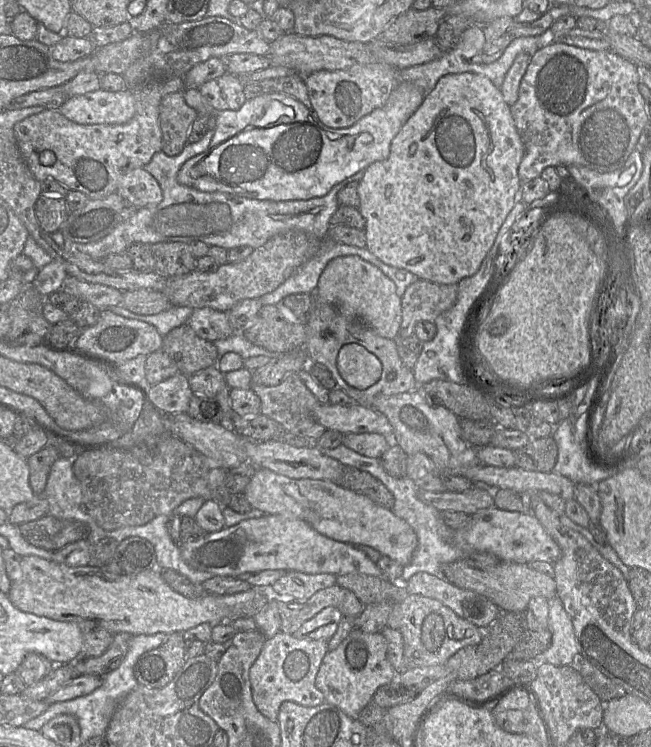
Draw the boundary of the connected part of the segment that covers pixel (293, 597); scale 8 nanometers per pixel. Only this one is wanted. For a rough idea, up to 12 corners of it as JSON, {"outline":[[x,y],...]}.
{"outline":[[289,571],[272,585],[283,600],[305,602],[335,584],[333,574]]}

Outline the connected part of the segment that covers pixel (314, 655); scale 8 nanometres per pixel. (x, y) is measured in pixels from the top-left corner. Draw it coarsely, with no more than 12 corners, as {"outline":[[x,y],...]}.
{"outline":[[282,631],[249,670],[258,711],[323,704],[315,679],[327,641]]}

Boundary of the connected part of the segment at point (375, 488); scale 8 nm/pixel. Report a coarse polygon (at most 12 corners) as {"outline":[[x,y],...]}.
{"outline":[[344,466],[338,485],[392,510],[392,493],[365,471]]}

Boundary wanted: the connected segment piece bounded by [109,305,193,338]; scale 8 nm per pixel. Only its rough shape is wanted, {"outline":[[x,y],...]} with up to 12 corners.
{"outline":[[121,305],[110,307],[117,315],[153,325],[163,338],[186,324],[193,312],[171,306],[151,315],[136,314]]}

